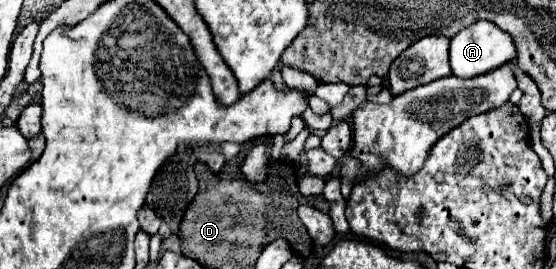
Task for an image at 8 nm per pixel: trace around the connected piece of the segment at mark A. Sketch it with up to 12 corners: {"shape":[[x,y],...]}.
{"shape":[[486,20],[450,40],[458,78],[492,72],[516,58],[512,38]]}

